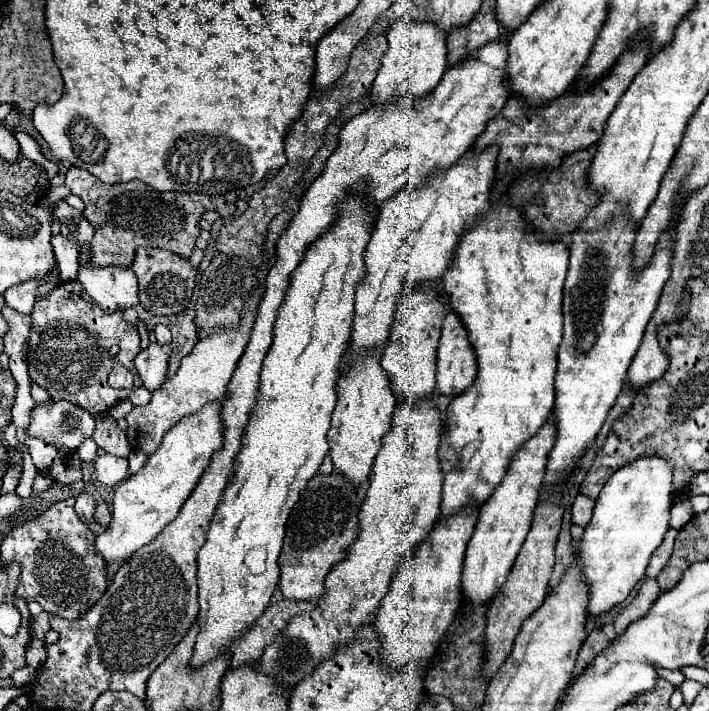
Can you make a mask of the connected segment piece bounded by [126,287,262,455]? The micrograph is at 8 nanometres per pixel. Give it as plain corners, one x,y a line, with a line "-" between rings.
262,287
248,299
248,307
242,311
242,323
238,329
218,329
216,333
212,333
210,337
202,339
196,343
196,347
192,349
190,355
186,355
180,363
180,369
176,371
174,377
166,379
162,383
160,389
156,389
152,393
152,399
148,405
140,405
134,407
128,415
126,415
126,437
128,443
134,451
144,451
146,455
152,455
158,451
162,437
184,417
198,413
206,403
210,401
220,401
224,399
226,393
226,385
238,365
238,359
242,357
248,337
250,337
250,329
254,325
256,319
256,309
262,297

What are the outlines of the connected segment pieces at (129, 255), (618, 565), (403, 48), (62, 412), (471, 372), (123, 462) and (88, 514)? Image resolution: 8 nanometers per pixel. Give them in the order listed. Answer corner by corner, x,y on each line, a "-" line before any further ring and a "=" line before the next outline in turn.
70,167
66,173
66,185
78,195
86,209
84,217
94,225
96,233
92,239
92,263
96,265
120,265
130,267
134,259
136,247
160,247
168,249
180,257
190,257
194,249
194,241
198,237
200,225
198,219
204,211
214,209
228,219
234,215
236,205
228,205
224,197
206,195
206,193
158,193
140,181
120,183
120,185
106,185
100,183
88,171
78,167
=
640,457
618,469
604,485
596,499
592,521
586,525
578,563
588,583
588,617
598,619
602,613
620,605
636,583
644,577
650,555
662,543
668,531
672,507
672,465
660,457
=
410,17
394,23
388,31
388,51
382,57
382,67
372,83
370,99
374,107
386,107
388,103
406,95
426,97
440,83
446,71
446,37
432,23
418,23
=
46,401
36,403
30,411
30,423
26,427
28,437
38,437
52,447
76,449
84,439
94,433
94,417
76,403
=
450,311
444,319
442,339
440,339
440,345
438,345
436,391
442,393
442,395
452,395
454,397
454,395
462,393
466,387
470,387
474,377
476,377
476,355
474,355
474,347
470,345
470,339
468,339
468,329
464,327
458,313
=
104,453
94,461
96,479
104,485
116,485
128,475
128,459
116,457
112,453
=
86,491
80,493
80,495
76,497
76,505
74,505
74,507
76,507
78,517
80,517
84,523
88,523
88,527
94,531
94,535
98,535
98,533
104,531
104,527
98,525
98,523
94,523
94,519
92,519
92,515
94,515
94,507
96,507
92,495
88,495

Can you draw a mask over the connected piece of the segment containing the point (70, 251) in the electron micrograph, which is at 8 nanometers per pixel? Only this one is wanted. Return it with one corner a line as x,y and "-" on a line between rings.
62,235
52,237
52,247
54,247
56,261
60,265
62,279
74,281
76,273
78,273
78,263
80,263
80,247

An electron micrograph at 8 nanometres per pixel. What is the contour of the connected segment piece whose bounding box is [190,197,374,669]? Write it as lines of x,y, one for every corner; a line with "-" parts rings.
344,199
340,205
340,219
330,231
326,231
316,243
308,247
304,261
296,267
290,279
286,301
278,311
274,323
274,343
264,359
260,373
258,403
250,413
242,449
236,457
234,475
224,491
222,501
216,507
214,519
206,535
204,547
198,551
198,625
200,633
190,659
190,669
198,669
204,663
228,653
236,639
240,639
250,625
268,607
268,601
278,585
278,555
286,531
286,519
300,497
300,491
316,475
328,453
326,433
330,429
330,415
336,407
336,377
340,359
348,349
348,331
354,317
354,291
364,277
364,247
370,241
374,217
366,209
362,199

